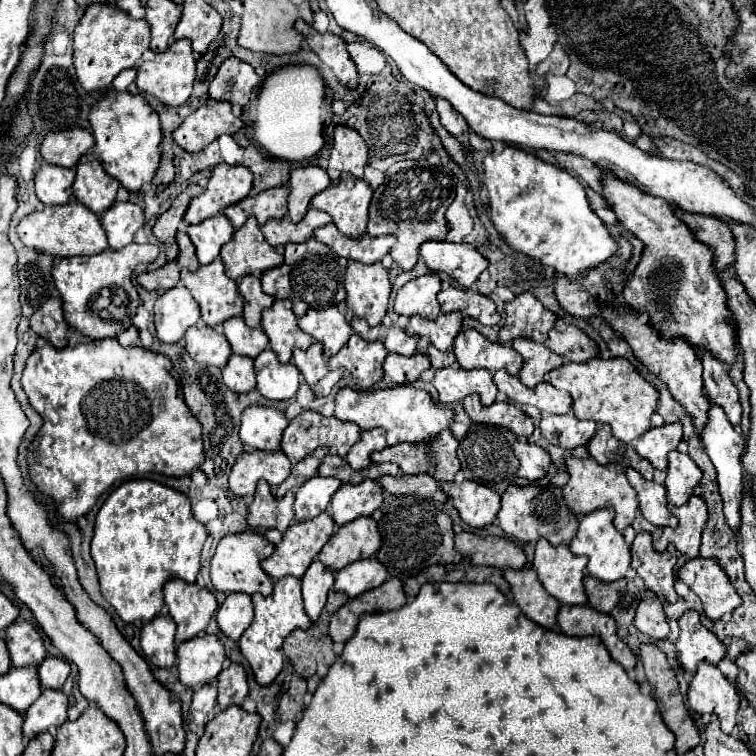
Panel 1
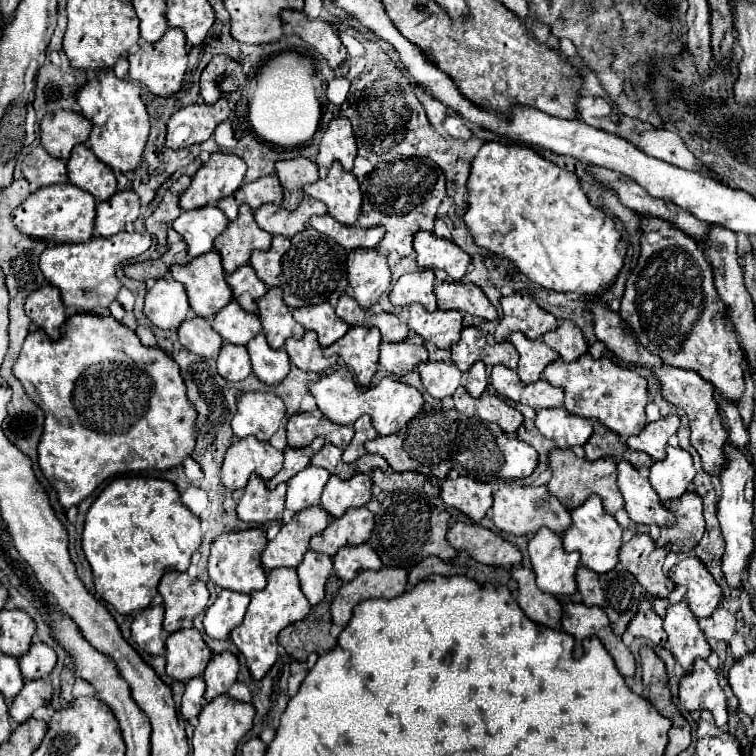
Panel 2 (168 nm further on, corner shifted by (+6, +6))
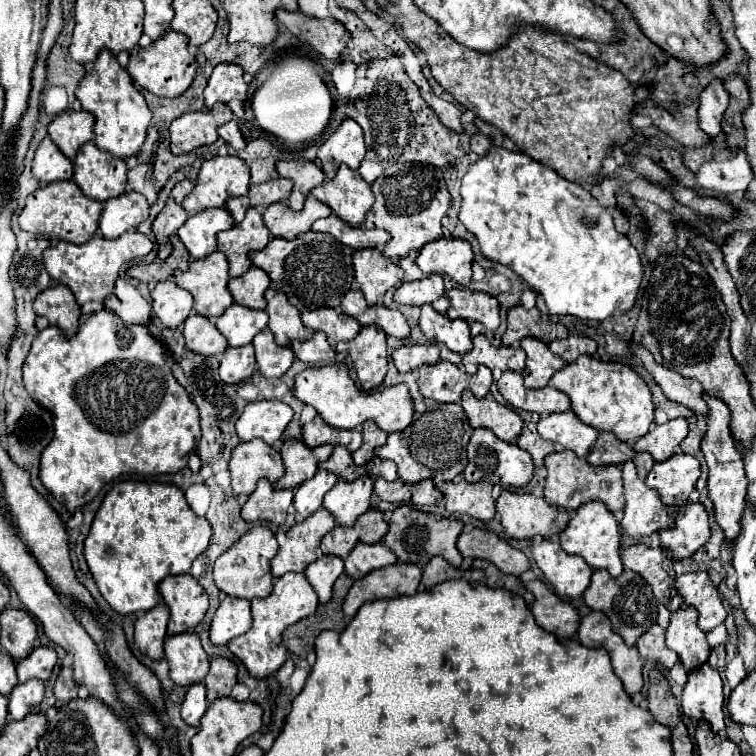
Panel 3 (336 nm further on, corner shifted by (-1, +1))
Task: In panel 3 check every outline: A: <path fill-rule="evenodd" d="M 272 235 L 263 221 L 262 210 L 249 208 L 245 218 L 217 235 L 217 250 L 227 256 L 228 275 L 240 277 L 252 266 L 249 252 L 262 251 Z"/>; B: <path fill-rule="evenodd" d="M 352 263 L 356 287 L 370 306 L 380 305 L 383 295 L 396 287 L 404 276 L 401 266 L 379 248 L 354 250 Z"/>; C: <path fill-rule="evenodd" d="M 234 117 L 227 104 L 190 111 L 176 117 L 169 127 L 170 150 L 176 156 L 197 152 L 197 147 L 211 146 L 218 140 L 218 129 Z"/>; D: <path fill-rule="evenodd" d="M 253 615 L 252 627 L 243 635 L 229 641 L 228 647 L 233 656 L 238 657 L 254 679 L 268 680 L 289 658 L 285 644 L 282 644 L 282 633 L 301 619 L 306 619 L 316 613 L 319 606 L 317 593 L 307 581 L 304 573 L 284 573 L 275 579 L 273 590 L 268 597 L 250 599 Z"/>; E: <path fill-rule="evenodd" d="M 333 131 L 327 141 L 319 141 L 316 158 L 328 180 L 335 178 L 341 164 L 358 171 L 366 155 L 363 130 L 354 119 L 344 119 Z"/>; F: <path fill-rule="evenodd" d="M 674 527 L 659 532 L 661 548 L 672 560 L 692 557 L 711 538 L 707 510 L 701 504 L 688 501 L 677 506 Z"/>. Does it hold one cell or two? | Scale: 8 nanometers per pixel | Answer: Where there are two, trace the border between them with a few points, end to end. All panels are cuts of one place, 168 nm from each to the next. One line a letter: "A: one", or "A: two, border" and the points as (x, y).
A: one
B: one
C: one
D: one
E: one
F: one

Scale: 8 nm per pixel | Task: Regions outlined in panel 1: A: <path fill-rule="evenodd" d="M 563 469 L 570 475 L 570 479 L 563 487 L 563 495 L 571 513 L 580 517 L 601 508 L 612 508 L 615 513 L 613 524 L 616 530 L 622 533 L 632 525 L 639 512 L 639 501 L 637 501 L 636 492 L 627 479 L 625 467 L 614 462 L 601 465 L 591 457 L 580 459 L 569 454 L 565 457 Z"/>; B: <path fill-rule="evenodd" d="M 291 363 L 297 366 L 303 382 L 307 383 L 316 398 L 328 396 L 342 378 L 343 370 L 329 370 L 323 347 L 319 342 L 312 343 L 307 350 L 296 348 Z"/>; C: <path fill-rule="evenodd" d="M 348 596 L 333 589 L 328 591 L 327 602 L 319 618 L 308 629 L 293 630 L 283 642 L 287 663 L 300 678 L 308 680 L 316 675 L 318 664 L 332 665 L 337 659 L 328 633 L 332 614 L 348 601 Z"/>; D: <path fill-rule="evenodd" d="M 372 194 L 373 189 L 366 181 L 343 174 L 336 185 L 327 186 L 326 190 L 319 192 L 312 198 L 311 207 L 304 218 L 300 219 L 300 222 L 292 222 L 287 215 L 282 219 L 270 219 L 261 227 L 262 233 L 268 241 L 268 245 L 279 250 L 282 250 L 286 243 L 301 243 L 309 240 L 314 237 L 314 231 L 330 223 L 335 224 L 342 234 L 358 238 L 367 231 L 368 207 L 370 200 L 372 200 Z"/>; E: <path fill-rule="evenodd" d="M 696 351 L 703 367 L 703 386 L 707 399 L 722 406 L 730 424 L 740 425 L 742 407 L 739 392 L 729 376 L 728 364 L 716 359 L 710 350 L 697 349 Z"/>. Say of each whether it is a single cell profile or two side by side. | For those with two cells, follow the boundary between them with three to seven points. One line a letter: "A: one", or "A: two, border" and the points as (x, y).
A: one
B: one
C: one
D: two, border (311, 207), (325, 211), (333, 222)
E: one

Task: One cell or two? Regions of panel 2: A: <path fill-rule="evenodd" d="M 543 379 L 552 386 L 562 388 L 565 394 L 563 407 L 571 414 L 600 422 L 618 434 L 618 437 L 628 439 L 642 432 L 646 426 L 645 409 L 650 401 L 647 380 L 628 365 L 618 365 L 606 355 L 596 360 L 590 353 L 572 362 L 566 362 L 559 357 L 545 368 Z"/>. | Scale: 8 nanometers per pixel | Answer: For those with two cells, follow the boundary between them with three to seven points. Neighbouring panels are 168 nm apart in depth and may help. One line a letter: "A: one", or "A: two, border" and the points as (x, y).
A: one

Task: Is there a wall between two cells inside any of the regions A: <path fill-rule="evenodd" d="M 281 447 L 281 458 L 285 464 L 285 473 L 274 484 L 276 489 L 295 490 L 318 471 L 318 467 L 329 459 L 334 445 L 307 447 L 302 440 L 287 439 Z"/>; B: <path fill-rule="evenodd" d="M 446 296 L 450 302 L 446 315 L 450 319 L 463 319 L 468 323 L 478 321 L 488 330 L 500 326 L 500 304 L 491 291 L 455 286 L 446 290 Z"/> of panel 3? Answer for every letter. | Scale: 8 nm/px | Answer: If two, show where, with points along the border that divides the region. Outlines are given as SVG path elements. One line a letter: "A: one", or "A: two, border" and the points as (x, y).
A: one
B: one

